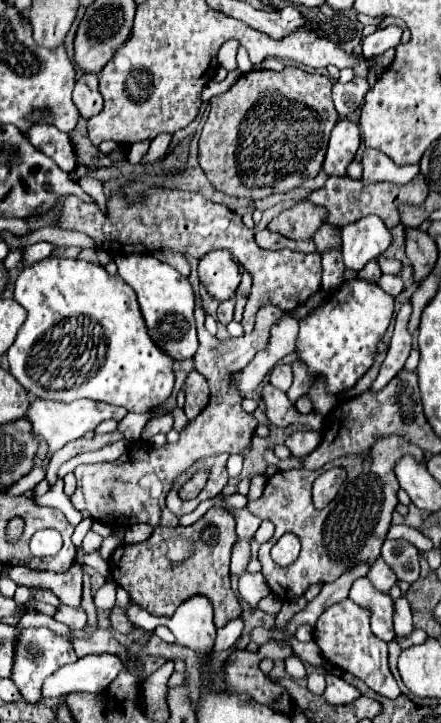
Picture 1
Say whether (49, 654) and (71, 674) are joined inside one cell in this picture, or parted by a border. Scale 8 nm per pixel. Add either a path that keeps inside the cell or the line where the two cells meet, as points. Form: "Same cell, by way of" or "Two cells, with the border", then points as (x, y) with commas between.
Two cells, with the border (43, 699), (42, 685), (45, 683), (45, 680), (67, 664), (76, 662), (78, 658)

